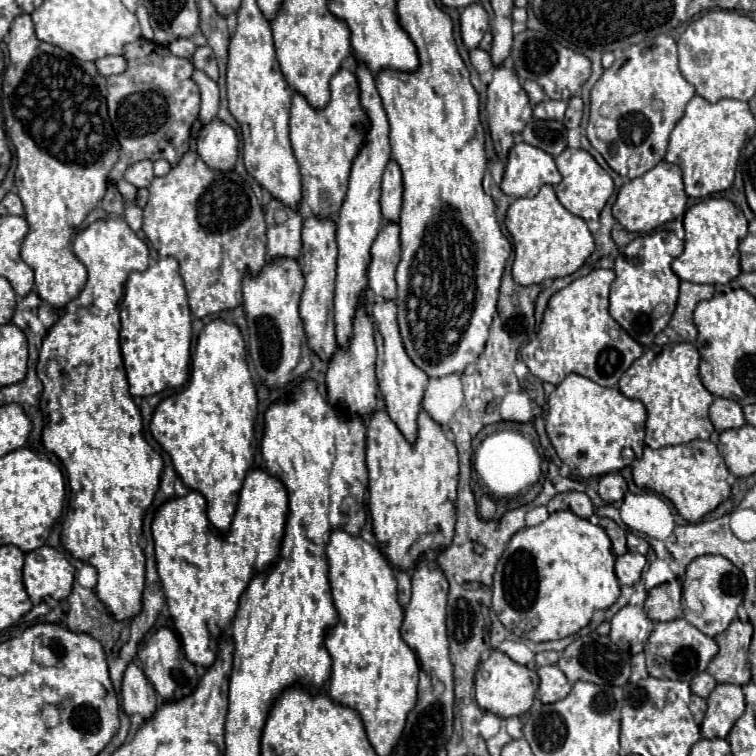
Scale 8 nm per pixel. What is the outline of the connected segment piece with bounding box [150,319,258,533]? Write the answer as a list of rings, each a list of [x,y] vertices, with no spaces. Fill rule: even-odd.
[[[214,319],[198,335],[190,383],[186,383],[182,391],[178,391],[170,399],[164,399],[156,407],[150,423],[150,431],[154,439],[162,445],[162,449],[172,457],[174,469],[182,479],[182,483],[188,489],[202,493],[208,505],[208,521],[222,533],[228,533],[230,529],[244,477],[254,467],[252,443],[256,439],[254,437],[256,415],[258,415],[258,399],[256,399],[256,387],[250,375],[250,369],[248,369],[248,361],[246,361],[244,339],[236,325],[226,323],[222,319]]]

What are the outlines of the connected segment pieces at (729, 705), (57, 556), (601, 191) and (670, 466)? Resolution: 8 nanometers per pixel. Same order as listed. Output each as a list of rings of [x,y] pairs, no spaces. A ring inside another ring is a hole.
[[[730,683],[716,685],[712,695],[708,697],[708,711],[700,725],[702,737],[724,739],[738,721],[738,717],[744,713],[744,707],[746,701],[740,685],[730,685]]]
[[[44,545],[36,551],[26,553],[24,563],[24,587],[34,605],[46,597],[62,601],[70,595],[74,583],[72,563],[56,549]]]
[[[566,147],[558,157],[556,157],[556,165],[558,171],[562,175],[562,181],[554,187],[558,201],[574,215],[582,217],[582,219],[598,219],[602,207],[606,205],[608,197],[614,191],[614,183],[612,177],[596,163],[596,159],[584,151],[584,149],[570,149]]]
[[[694,439],[684,445],[676,447],[662,447],[662,449],[644,449],[642,459],[632,463],[632,477],[638,487],[656,491],[672,501],[676,511],[686,521],[698,521],[706,513],[714,511],[724,499],[731,495],[733,475],[726,469],[724,459],[718,447],[712,441]]]

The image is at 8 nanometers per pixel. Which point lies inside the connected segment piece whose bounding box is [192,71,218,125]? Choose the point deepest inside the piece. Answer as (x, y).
(209, 89)

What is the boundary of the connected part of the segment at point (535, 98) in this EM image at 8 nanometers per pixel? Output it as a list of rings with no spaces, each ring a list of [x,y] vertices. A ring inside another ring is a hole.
[[[522,81],[522,87],[528,91],[528,97],[530,97],[532,105],[536,105],[536,103],[540,103],[544,99],[544,91],[536,81]]]

